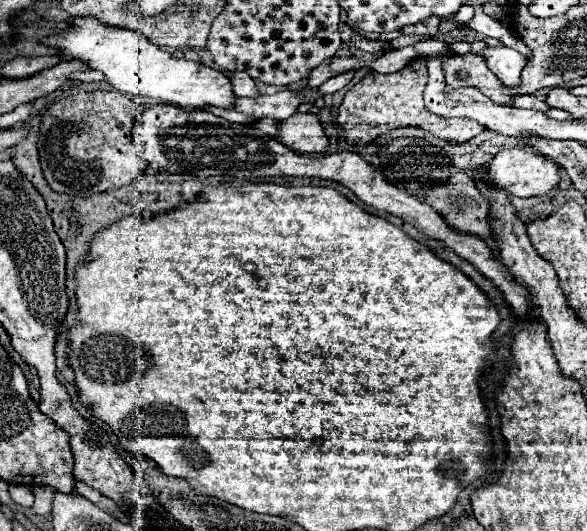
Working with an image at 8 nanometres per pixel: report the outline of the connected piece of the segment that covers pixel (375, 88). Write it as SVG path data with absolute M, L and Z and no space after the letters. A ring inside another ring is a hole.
M415 58L411 60L403 70L395 74L379 74L371 72L363 80L359 80L355 86L351 86L345 92L345 98L337 110L337 118L333 120L343 128L343 140L349 146L367 146L381 134L387 134L393 128L403 126L417 126L433 134L435 138L451 144L465 144L473 136L481 134L485 130L483 124L465 120L465 118L451 118L443 120L439 116L431 116L431 112L423 106L423 88L427 80L427 60Z

